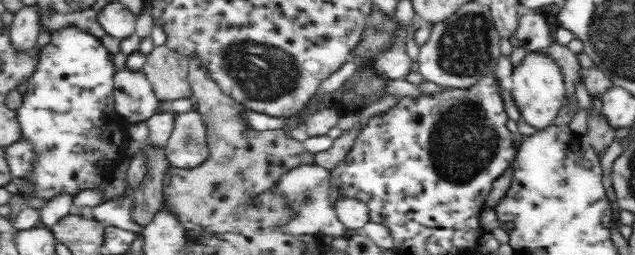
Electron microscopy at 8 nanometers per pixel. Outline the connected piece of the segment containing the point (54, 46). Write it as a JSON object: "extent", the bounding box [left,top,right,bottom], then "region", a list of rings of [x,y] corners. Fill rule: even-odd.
{"extent":[16,25,127,201],"region":[[[70,25],[59,28],[52,34],[46,46],[39,48],[40,62],[36,72],[26,82],[28,88],[24,94],[22,106],[16,109],[22,136],[32,141],[38,160],[34,170],[25,179],[32,183],[32,196],[47,201],[60,193],[76,196],[82,190],[100,188],[104,174],[109,173],[117,162],[118,150],[125,148],[127,127],[122,117],[118,117],[113,99],[113,54],[103,45],[96,35],[88,33],[79,26]],[[112,130],[118,130],[116,141]]]}

